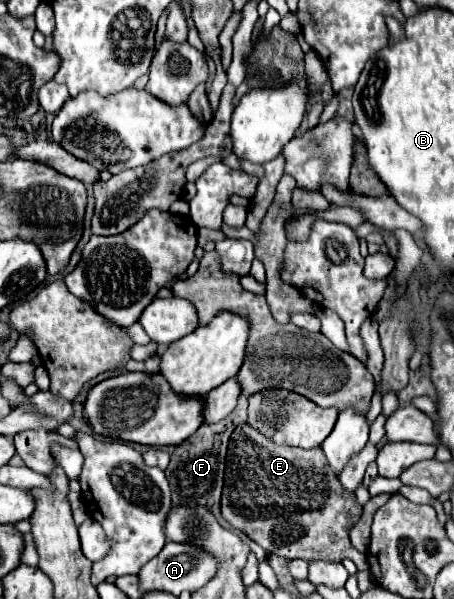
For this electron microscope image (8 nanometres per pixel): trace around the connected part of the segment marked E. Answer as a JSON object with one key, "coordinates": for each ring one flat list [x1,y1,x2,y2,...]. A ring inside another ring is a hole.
{"coordinates":[[249,424,237,426,229,440,221,514,233,528,245,532,269,554,277,554,287,560,321,558,321,560,341,562,349,558,355,562,359,570,367,570,367,560,365,560,367,556,359,554,359,550,355,550,349,540,349,530,359,522,361,508,357,506,355,496,345,492,339,478,329,470,321,448,303,450,291,446,275,446,271,440,267,440]]}

